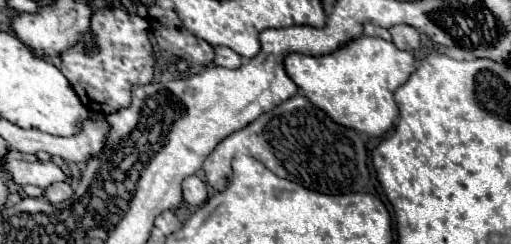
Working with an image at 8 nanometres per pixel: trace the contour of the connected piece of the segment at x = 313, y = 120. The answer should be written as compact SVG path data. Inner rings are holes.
M294 95L272 111L260 115L248 127L228 135L204 161L208 183L216 191L224 191L232 173L232 159L252 155L262 161L278 177L304 185L306 189L338 195L364 191L368 183L366 139L362 133L338 125L328 113L312 105L304 95Z

